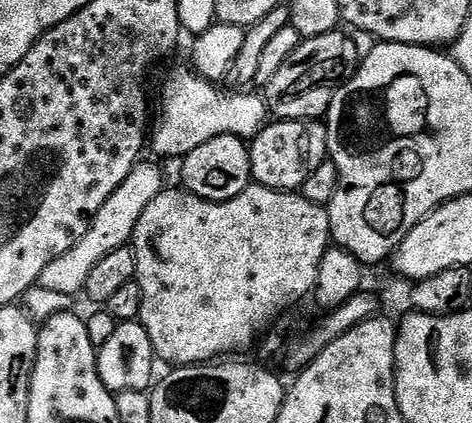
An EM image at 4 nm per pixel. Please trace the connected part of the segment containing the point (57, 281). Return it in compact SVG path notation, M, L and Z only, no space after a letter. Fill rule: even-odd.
M147 159L137 161L130 175L122 179L114 195L110 195L110 199L106 199L106 203L102 203L100 210L92 216L86 235L82 235L82 239L78 239L78 243L74 243L74 247L70 247L66 255L58 255L58 259L46 263L46 271L42 271L38 282L42 288L58 291L59 294L72 298L83 294L86 279L90 279L90 271L94 271L94 266L101 259L106 259L110 251L118 251L131 242L134 231L138 227L138 219L142 219L142 211L146 211L146 207L154 203L156 196L166 188L163 171L155 165L157 164L155 160L152 161Z

